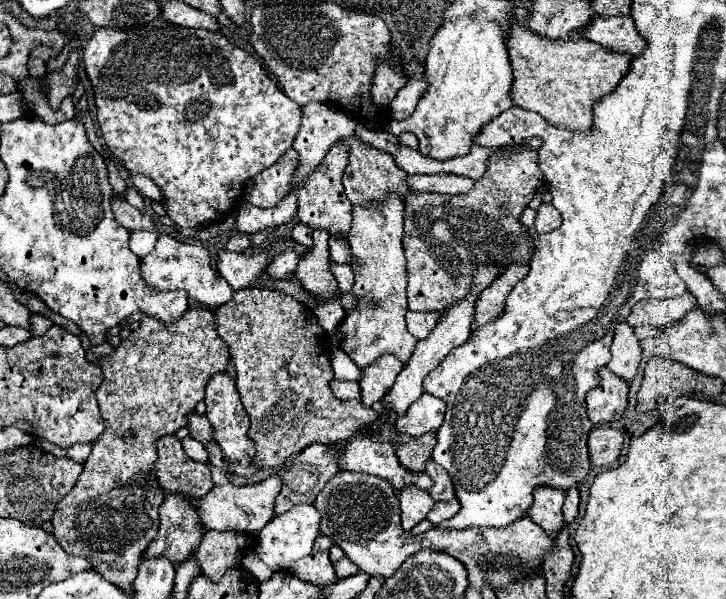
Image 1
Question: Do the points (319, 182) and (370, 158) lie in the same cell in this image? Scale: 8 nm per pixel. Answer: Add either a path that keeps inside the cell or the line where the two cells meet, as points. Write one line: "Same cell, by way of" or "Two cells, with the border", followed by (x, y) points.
Two cells, with the border (341, 139), (348, 145), (349, 149), (348, 156), (346, 157), (347, 165), (343, 176), (343, 186), (347, 198), (353, 206)

